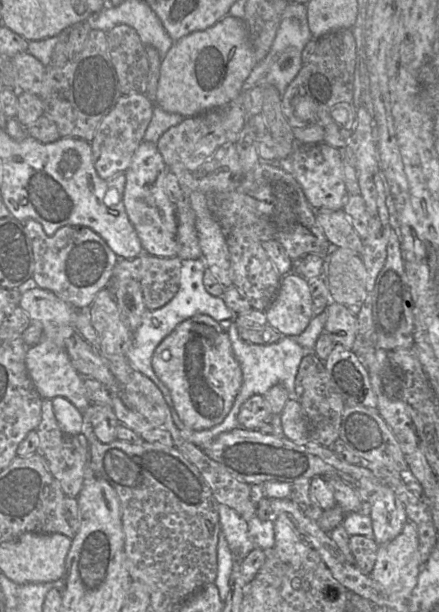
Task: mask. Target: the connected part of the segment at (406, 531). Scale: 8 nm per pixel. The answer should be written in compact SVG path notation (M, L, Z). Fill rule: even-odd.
M408 521L396 538L379 545L376 562L370 576L374 581L382 585L387 593L410 595L417 586L421 568L418 532L414 524Z

